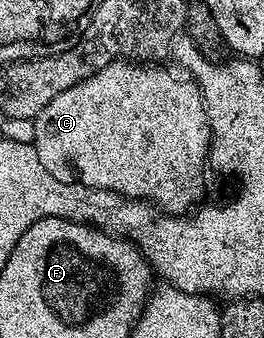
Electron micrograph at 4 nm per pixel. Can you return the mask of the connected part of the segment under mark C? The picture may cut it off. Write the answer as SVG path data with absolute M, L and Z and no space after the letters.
M130 59L114 60L109 66L97 70L89 78L85 78L77 86L57 94L45 110L33 121L35 137L33 143L37 150L37 158L41 158L41 166L57 178L57 182L66 184L80 184L90 188L100 188L121 194L129 200L145 200L156 209L167 214L187 214L204 199L203 175L209 169L209 153L211 151L211 120L207 117L207 101L203 99L203 91L192 80L186 68L172 66L167 62L132 62Z

